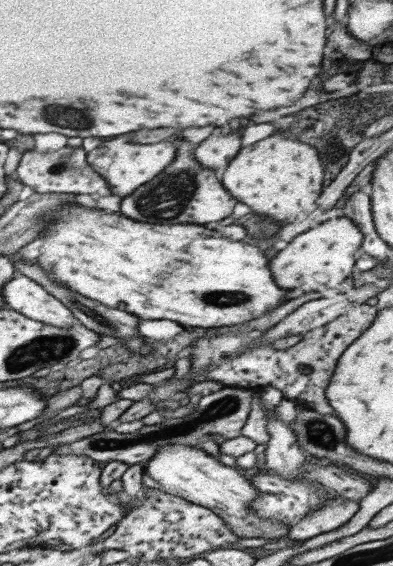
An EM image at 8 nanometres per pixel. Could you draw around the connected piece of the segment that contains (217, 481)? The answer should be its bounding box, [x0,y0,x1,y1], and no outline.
[140,444,289,539]

